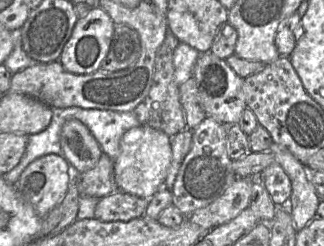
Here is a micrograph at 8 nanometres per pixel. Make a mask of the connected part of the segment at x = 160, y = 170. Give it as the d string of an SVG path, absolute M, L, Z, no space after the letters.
M142 125L129 129L122 136L120 154L114 160L114 179L118 190L150 199L164 187L171 159L171 137L166 133Z

